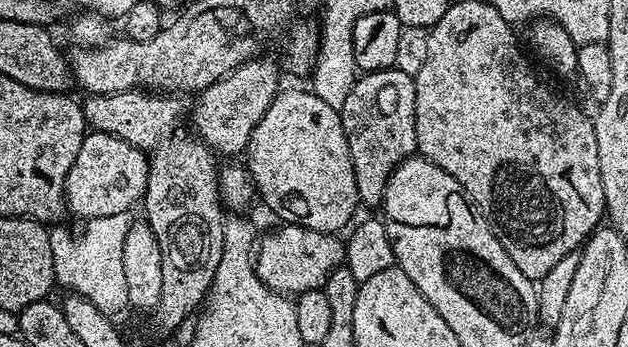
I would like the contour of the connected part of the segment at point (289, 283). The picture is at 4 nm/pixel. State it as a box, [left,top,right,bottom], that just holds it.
[255,223,345,297]

